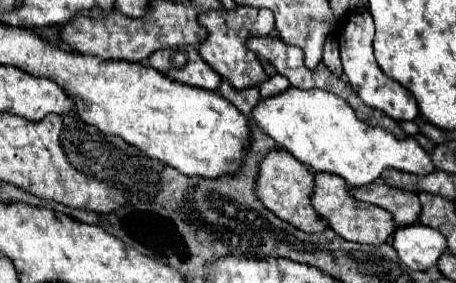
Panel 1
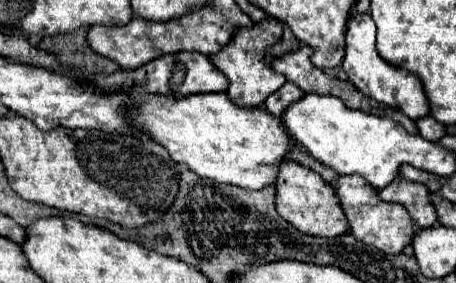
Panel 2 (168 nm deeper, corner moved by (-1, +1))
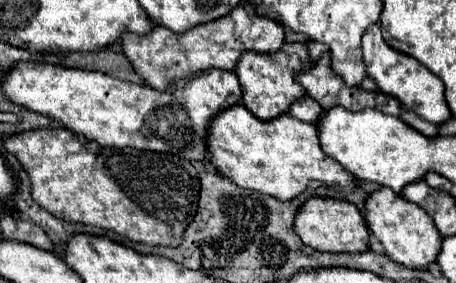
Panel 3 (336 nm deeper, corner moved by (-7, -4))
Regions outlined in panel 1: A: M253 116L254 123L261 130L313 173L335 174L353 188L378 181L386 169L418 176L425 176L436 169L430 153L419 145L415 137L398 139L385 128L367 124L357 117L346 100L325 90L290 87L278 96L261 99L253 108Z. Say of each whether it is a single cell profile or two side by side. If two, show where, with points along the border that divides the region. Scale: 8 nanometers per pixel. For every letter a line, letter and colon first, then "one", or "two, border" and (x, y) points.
A: one

